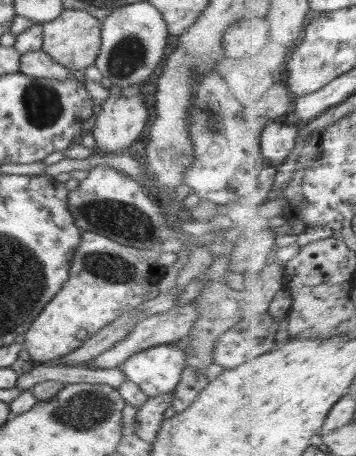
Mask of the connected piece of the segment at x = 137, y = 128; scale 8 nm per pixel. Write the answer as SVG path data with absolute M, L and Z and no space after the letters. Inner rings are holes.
M109 95L102 104L101 112L95 115L95 124L91 128L98 153L126 153L130 145L143 134L147 125L147 109L144 97L114 97Z

